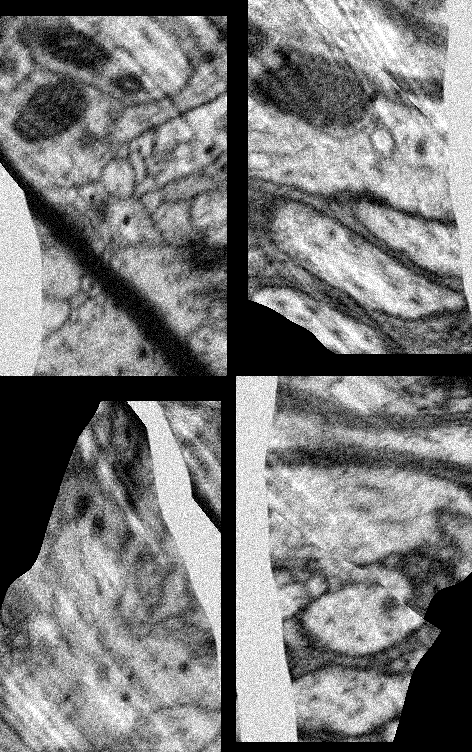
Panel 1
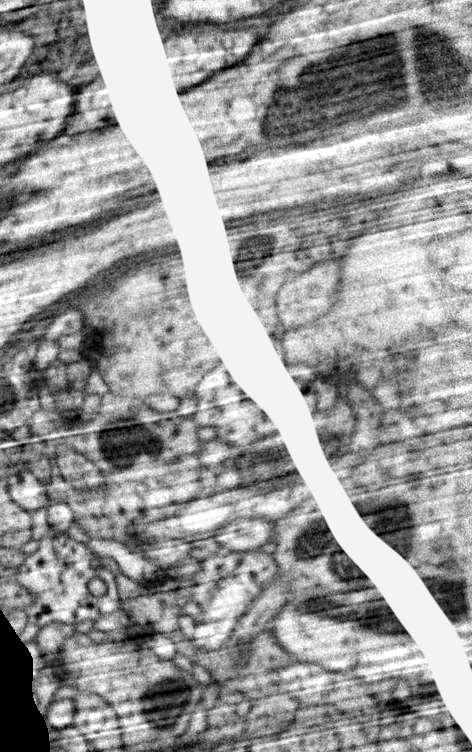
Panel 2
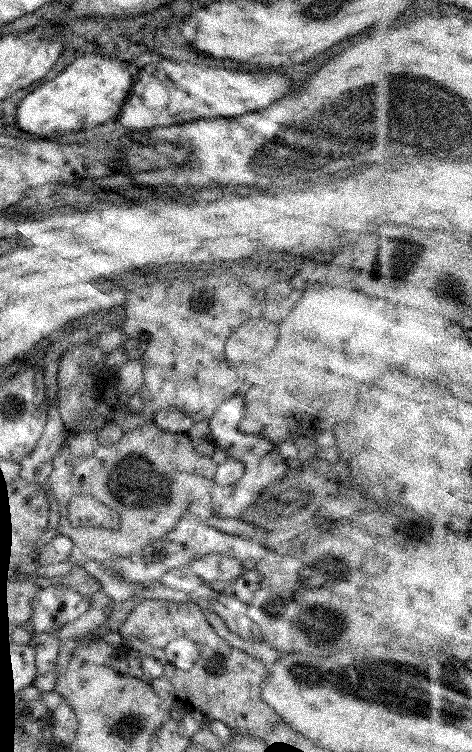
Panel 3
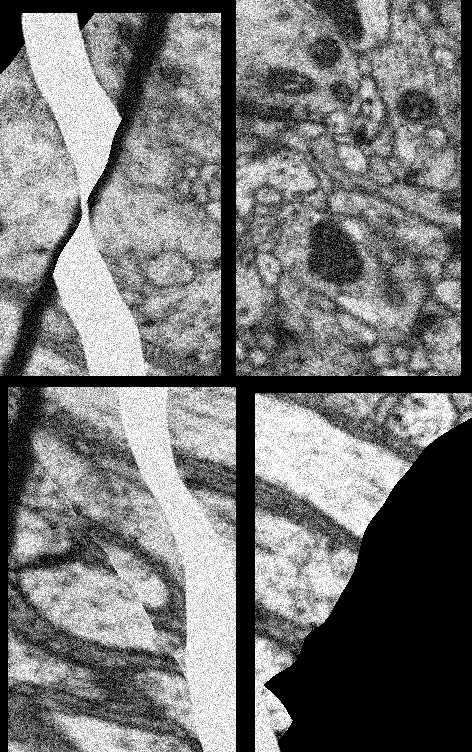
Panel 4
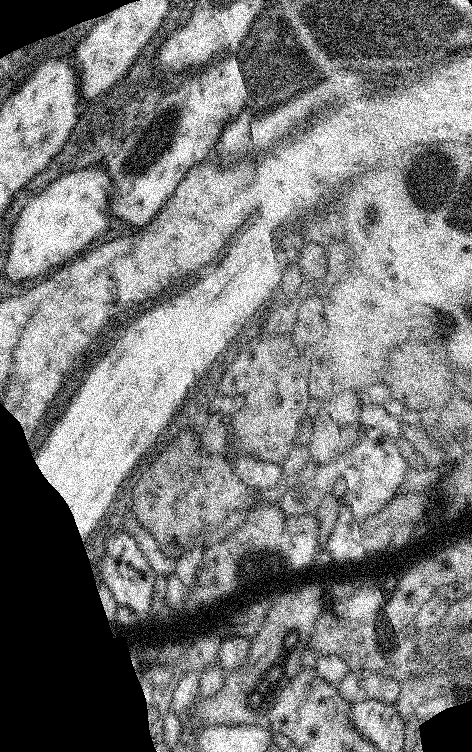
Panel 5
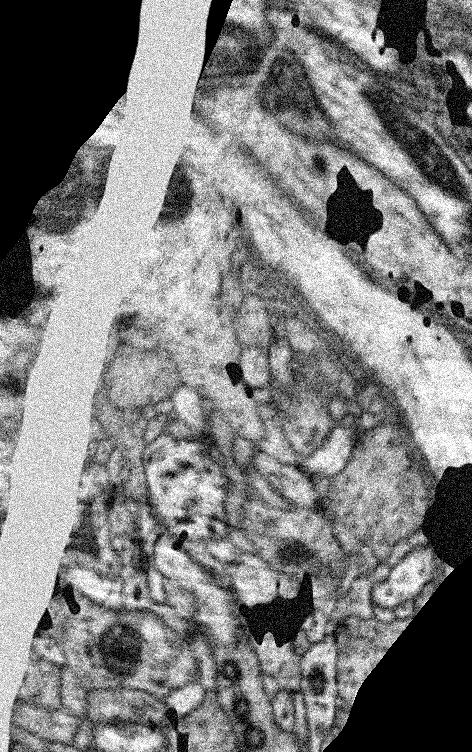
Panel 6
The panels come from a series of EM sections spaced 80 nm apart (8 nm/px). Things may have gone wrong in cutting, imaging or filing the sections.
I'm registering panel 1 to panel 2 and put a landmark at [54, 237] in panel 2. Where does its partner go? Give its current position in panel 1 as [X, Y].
[393, 468]

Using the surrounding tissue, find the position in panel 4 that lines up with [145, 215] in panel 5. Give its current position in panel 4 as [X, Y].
[41, 516]

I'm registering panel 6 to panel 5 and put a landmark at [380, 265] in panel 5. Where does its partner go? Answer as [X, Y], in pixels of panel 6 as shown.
[198, 286]

